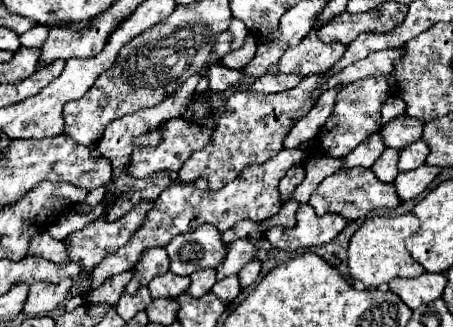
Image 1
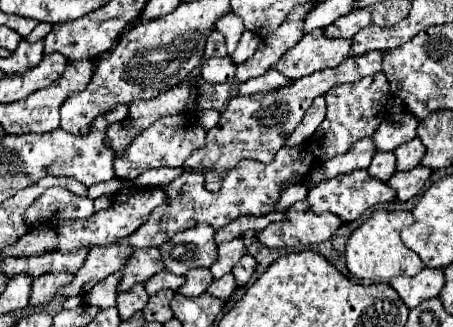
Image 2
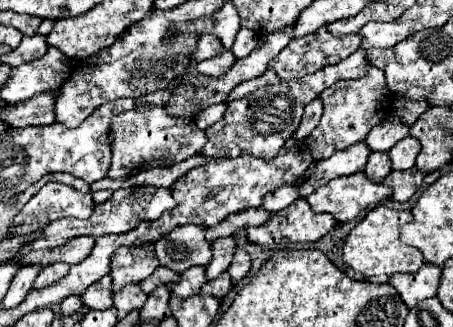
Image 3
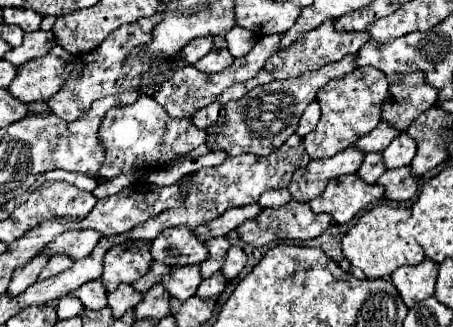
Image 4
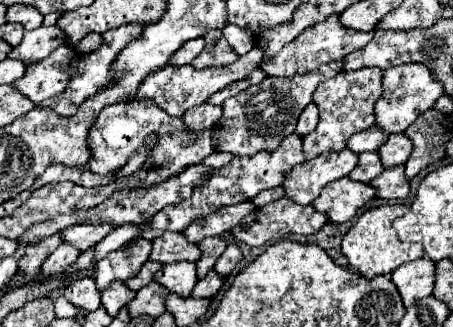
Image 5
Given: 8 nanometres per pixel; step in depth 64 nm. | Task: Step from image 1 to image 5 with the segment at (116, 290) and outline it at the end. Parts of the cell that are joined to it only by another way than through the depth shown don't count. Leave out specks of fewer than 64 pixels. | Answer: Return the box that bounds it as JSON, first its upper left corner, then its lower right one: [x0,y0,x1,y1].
[62,278,100,310]

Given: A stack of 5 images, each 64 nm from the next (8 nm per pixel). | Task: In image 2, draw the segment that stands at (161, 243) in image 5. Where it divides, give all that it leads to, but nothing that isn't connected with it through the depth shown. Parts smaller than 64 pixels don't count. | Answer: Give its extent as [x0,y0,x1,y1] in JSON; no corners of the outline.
[160,224,216,276]

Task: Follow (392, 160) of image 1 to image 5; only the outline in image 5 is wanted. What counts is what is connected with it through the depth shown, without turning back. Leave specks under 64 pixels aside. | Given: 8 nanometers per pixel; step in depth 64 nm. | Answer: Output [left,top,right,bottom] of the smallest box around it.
[348,152,384,184]

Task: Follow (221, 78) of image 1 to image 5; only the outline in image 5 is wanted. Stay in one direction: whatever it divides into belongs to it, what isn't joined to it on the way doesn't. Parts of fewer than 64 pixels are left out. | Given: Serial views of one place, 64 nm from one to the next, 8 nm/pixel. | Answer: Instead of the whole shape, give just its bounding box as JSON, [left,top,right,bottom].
[192,30,238,68]

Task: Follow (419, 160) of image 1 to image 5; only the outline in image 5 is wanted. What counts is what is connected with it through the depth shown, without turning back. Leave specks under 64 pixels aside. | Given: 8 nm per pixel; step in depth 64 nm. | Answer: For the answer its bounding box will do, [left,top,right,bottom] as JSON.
[378,134,412,168]

